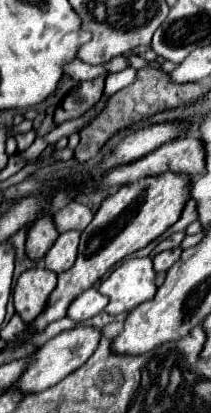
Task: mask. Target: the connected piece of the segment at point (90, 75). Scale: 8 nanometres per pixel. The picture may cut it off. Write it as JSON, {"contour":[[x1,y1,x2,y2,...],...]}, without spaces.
{"contour":[[75,59,75,63,71,63,71,65,63,67,63,71,65,71,65,75,69,75,73,81,95,79,95,77,99,77,99,75,107,73,103,65,101,65,101,67,93,67,93,65,87,65,87,63,79,61,79,59]]}

